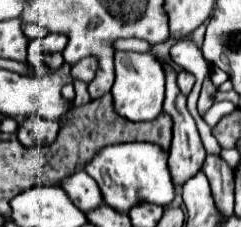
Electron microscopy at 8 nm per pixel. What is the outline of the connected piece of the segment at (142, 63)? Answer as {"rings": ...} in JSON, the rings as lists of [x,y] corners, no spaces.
{"rings":[[[115,52],[115,84],[111,88],[115,110],[133,122],[155,120],[163,110],[165,98],[165,76],[163,68],[153,54],[139,52]]]}

